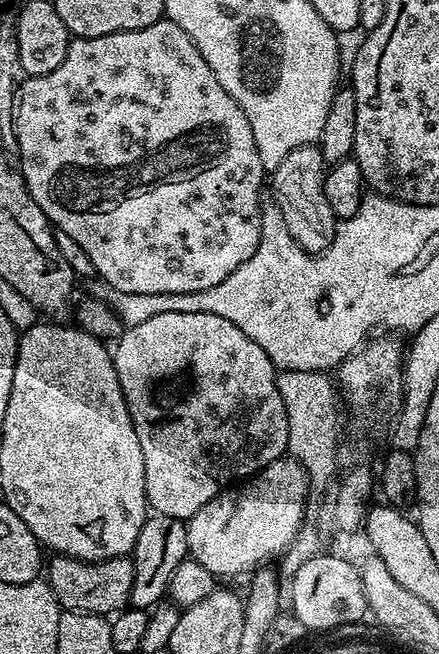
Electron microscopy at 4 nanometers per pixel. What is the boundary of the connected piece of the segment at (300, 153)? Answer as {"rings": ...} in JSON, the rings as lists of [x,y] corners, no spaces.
{"rings":[[[307,144],[298,150],[290,150],[290,154],[286,154],[286,158],[282,158],[280,165],[271,169],[270,172],[270,188],[272,184],[270,199],[278,206],[282,218],[286,222],[286,230],[290,230],[290,238],[294,238],[294,242],[298,242],[298,246],[302,246],[302,250],[313,254],[322,253],[332,245],[338,223],[334,210],[330,210],[330,202],[326,202],[325,171],[326,165],[319,147]]]}

